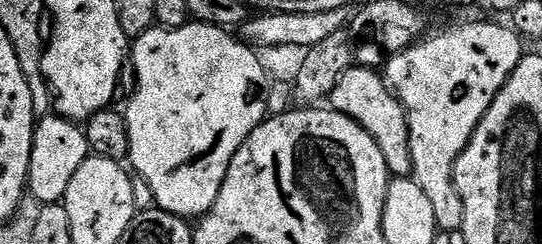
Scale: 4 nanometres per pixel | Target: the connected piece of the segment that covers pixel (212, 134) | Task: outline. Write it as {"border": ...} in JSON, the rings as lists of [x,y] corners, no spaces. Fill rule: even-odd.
{"border":[[[191,20],[189,25],[176,27],[175,29],[164,29],[155,27],[144,31],[144,35],[133,38],[132,41],[132,69],[134,65],[134,94],[130,97],[130,102],[124,108],[126,126],[128,127],[128,143],[130,144],[129,164],[134,164],[133,172],[146,180],[146,185],[150,188],[150,193],[154,196],[153,204],[159,209],[168,211],[172,215],[183,219],[201,218],[216,203],[216,195],[220,195],[220,187],[228,175],[228,167],[240,151],[244,139],[252,135],[252,131],[261,121],[265,121],[268,116],[266,110],[266,88],[272,85],[263,67],[260,67],[259,60],[256,59],[254,49],[239,39],[233,32],[221,29],[215,25],[205,25],[199,21]]]}

